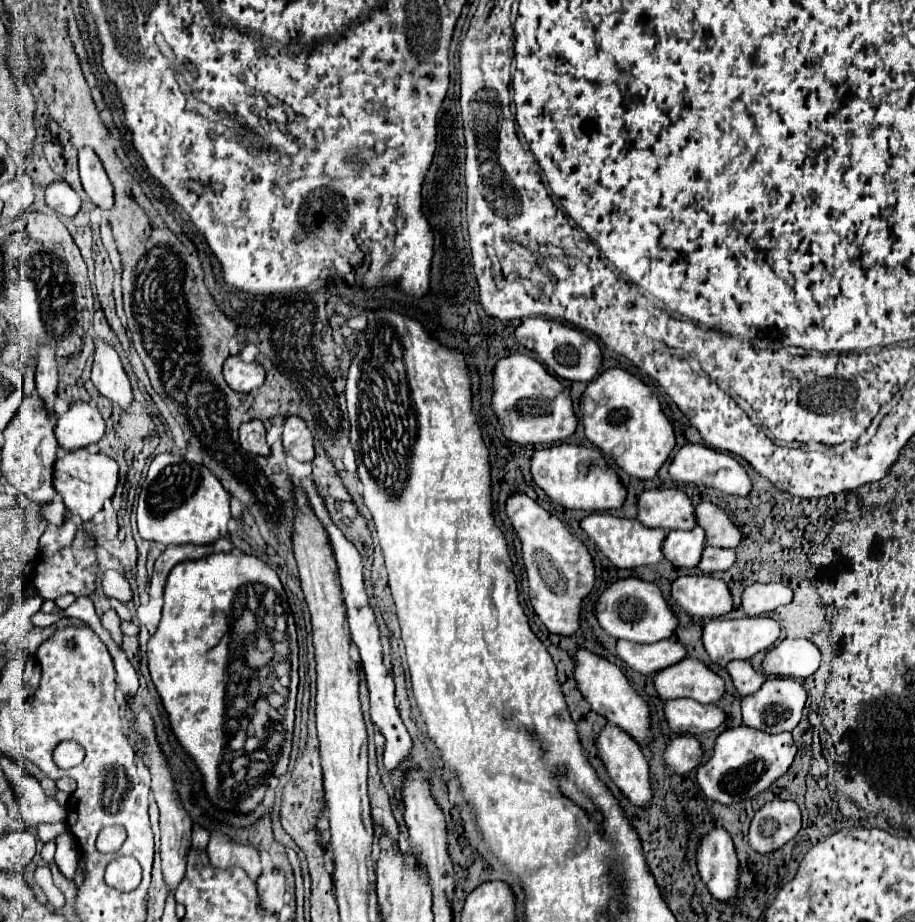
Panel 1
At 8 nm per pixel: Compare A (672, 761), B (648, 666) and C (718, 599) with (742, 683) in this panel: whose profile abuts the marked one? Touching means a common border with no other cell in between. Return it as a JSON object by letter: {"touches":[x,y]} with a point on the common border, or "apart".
{"A":"apart","B":"apart","C":"apart"}

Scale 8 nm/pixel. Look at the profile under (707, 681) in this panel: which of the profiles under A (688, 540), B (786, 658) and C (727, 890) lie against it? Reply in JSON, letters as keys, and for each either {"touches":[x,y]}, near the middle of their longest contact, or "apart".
{"A":"apart","B":"apart","C":"apart"}

